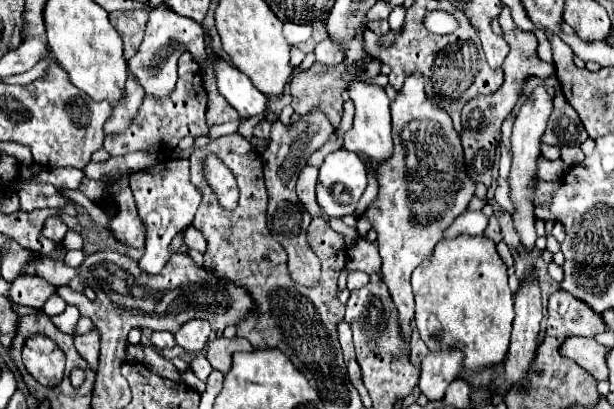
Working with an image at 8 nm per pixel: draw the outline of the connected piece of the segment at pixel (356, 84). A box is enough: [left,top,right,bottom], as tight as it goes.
[344,73,394,163]

